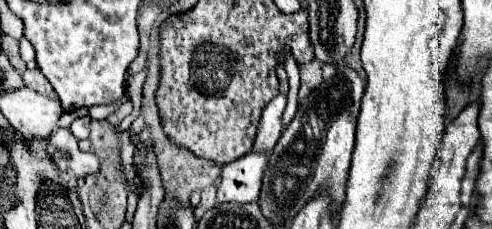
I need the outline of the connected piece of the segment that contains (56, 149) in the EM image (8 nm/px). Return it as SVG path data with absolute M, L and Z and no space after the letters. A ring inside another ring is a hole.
M55 129L47 143L47 153L59 171L73 177L87 177L99 173L99 157L93 151L81 151L75 135L69 129Z

